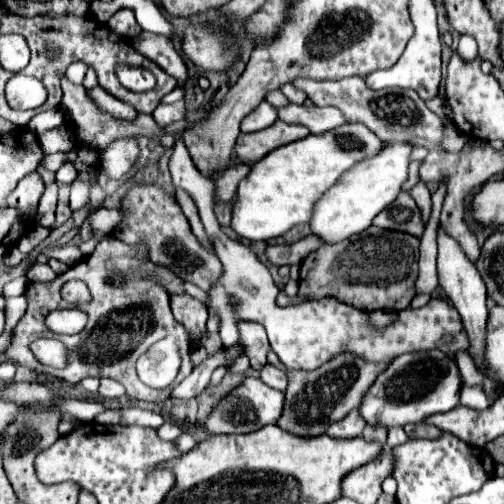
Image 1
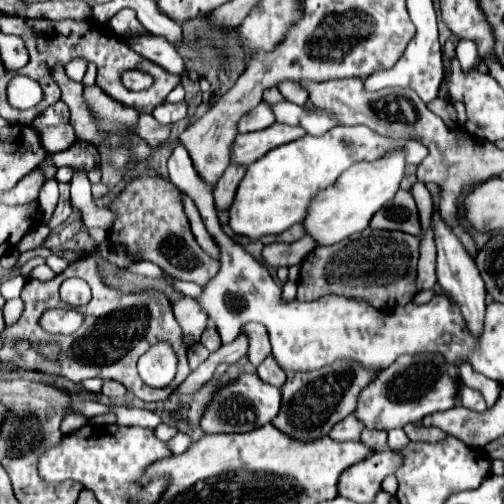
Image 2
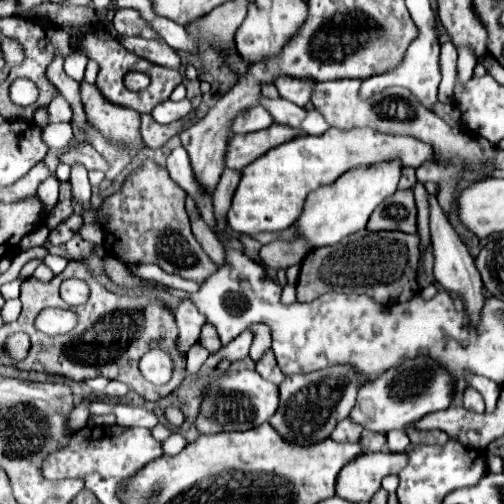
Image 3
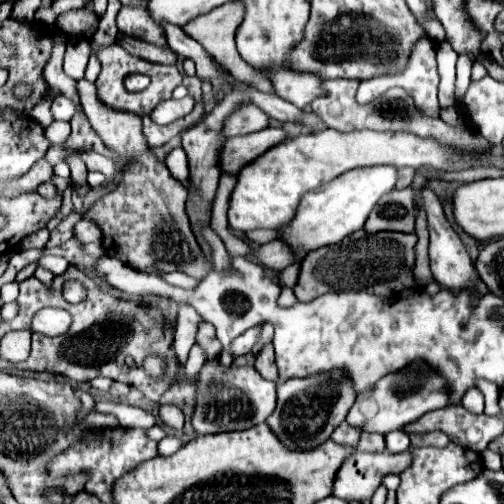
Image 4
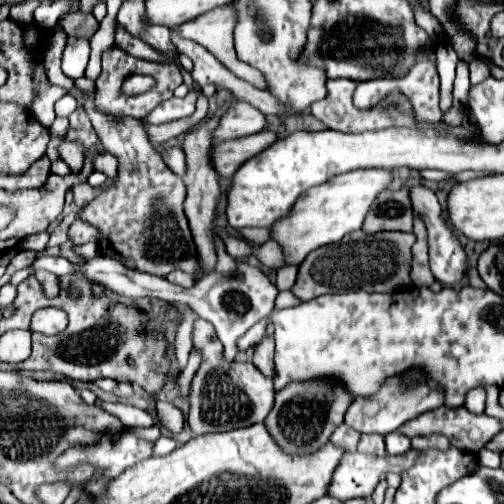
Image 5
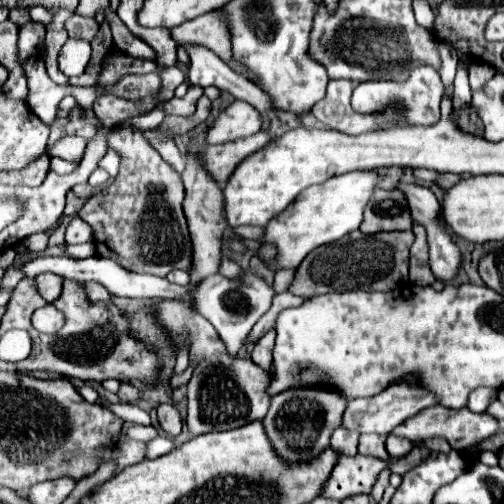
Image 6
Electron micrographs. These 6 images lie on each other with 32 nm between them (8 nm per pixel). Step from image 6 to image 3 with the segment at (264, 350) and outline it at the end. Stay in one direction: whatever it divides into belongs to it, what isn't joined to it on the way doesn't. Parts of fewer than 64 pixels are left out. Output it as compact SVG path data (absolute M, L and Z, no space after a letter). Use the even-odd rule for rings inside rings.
M268 350L266 354L264 354L264 358L256 364L256 372L264 378L264 380L268 380L268 382L272 382L272 384L282 384L284 382L284 374L280 372L280 368L278 368L278 364L276 364L276 360L274 360L274 356L272 356L272 350Z

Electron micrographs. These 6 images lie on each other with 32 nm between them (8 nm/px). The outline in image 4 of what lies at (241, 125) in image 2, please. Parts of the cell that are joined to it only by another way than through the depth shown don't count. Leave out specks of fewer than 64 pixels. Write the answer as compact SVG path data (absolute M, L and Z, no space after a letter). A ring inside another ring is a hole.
M248 104L240 110L236 110L224 126L224 136L240 136L240 134L252 134L258 130L264 130L270 124L270 116L256 108L254 104Z

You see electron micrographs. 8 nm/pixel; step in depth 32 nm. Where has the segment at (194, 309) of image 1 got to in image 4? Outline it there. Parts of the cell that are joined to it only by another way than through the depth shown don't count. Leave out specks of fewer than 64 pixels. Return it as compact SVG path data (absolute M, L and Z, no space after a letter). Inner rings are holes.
M182 304L178 308L178 316L176 316L176 338L174 338L174 350L178 354L178 358L182 360L182 364L188 358L190 348L196 342L196 332L198 326L202 322L202 316L198 312L194 312L194 308L190 304Z

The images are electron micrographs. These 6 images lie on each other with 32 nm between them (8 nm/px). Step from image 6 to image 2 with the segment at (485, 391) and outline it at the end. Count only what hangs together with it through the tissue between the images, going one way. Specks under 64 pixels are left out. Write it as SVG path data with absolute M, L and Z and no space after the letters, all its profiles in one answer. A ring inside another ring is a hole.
M470 388L460 390L460 402L462 402L462 406L468 406L472 410L484 410L486 408L484 396L478 390L470 390Z

